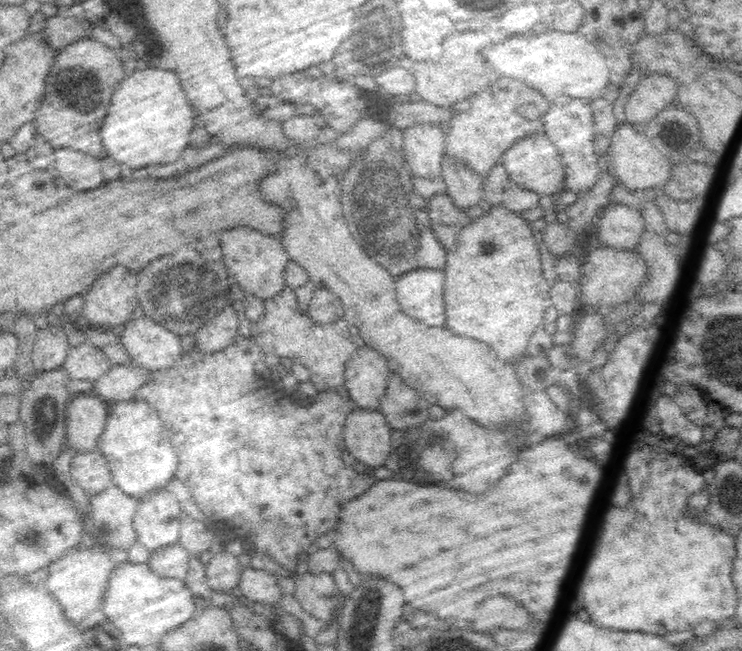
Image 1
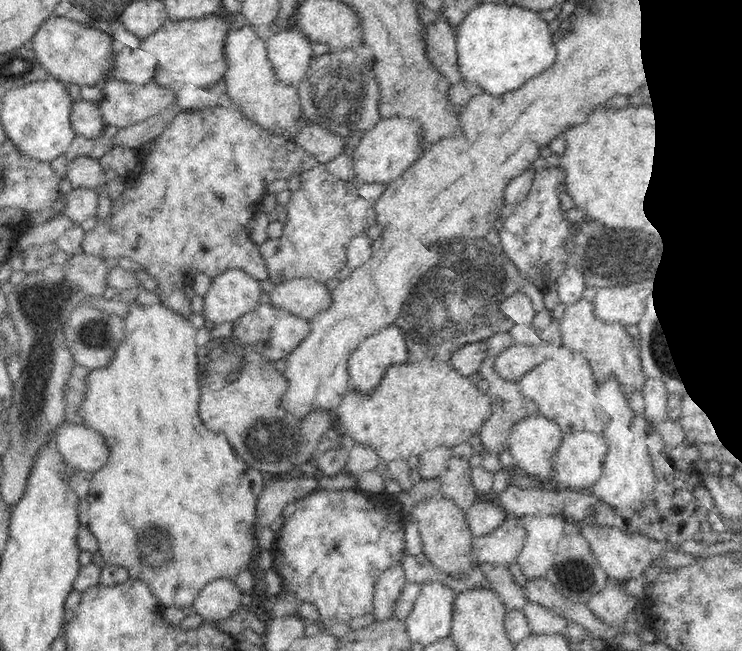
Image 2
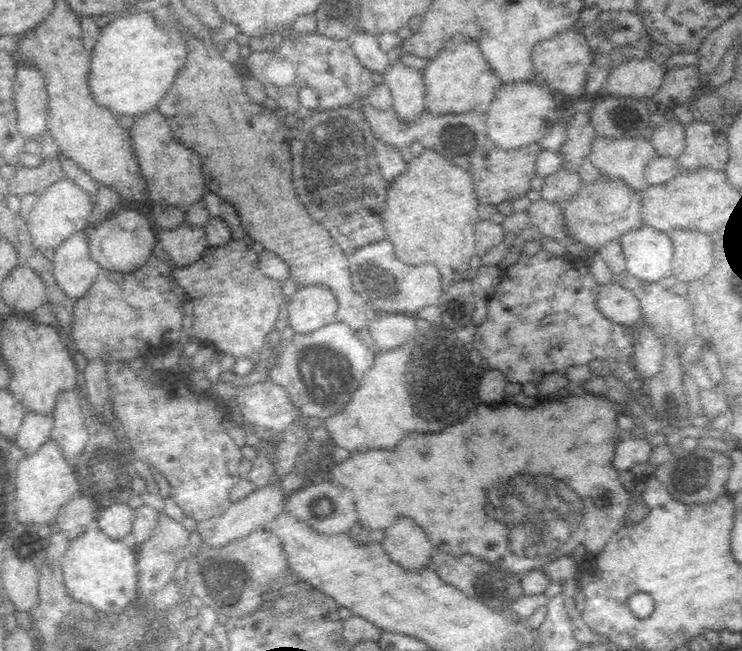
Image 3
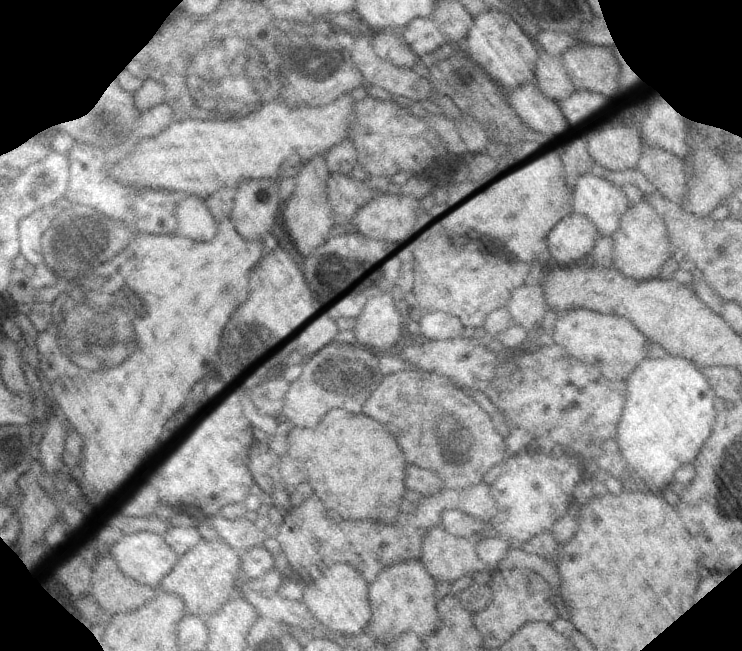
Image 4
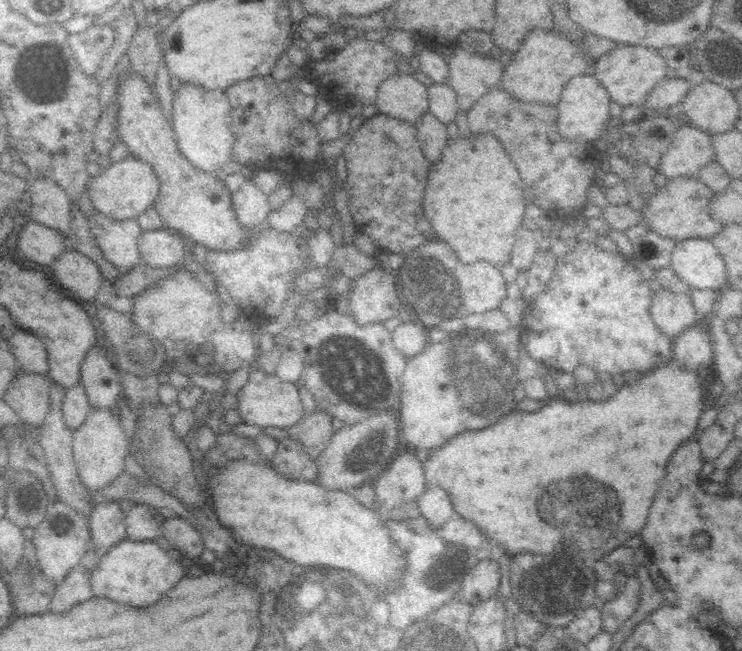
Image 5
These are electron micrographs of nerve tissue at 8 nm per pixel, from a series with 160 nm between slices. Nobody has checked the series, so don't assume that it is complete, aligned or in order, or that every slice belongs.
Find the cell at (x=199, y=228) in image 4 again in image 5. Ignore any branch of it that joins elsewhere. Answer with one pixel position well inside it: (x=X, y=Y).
(x=434, y=503)

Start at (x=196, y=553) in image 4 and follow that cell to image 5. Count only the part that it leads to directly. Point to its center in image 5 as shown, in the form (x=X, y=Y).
(x=680, y=210)

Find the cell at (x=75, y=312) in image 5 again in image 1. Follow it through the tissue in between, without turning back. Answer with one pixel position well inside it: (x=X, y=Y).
(x=142, y=460)

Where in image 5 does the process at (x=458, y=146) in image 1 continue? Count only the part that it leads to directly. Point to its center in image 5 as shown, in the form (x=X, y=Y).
(x=548, y=60)

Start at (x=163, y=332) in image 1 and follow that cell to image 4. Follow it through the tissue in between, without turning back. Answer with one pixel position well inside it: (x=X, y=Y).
(x=604, y=204)

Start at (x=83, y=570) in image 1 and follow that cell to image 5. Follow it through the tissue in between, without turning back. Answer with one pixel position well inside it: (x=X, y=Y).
(x=100, y=446)

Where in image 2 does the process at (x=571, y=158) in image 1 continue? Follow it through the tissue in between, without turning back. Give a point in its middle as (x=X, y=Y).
(x=578, y=462)

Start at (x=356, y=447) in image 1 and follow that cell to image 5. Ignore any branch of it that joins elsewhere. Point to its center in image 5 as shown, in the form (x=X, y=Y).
(x=265, y=401)

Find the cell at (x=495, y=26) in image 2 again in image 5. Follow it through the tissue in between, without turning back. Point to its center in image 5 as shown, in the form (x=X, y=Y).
(x=220, y=42)

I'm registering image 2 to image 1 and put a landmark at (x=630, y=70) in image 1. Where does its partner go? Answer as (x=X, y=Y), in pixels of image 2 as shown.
(x=628, y=517)

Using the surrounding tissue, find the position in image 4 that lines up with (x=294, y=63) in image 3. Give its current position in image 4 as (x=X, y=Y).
(x=547, y=487)

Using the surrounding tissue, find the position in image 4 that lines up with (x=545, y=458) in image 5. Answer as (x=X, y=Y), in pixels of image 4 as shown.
(x=165, y=353)

